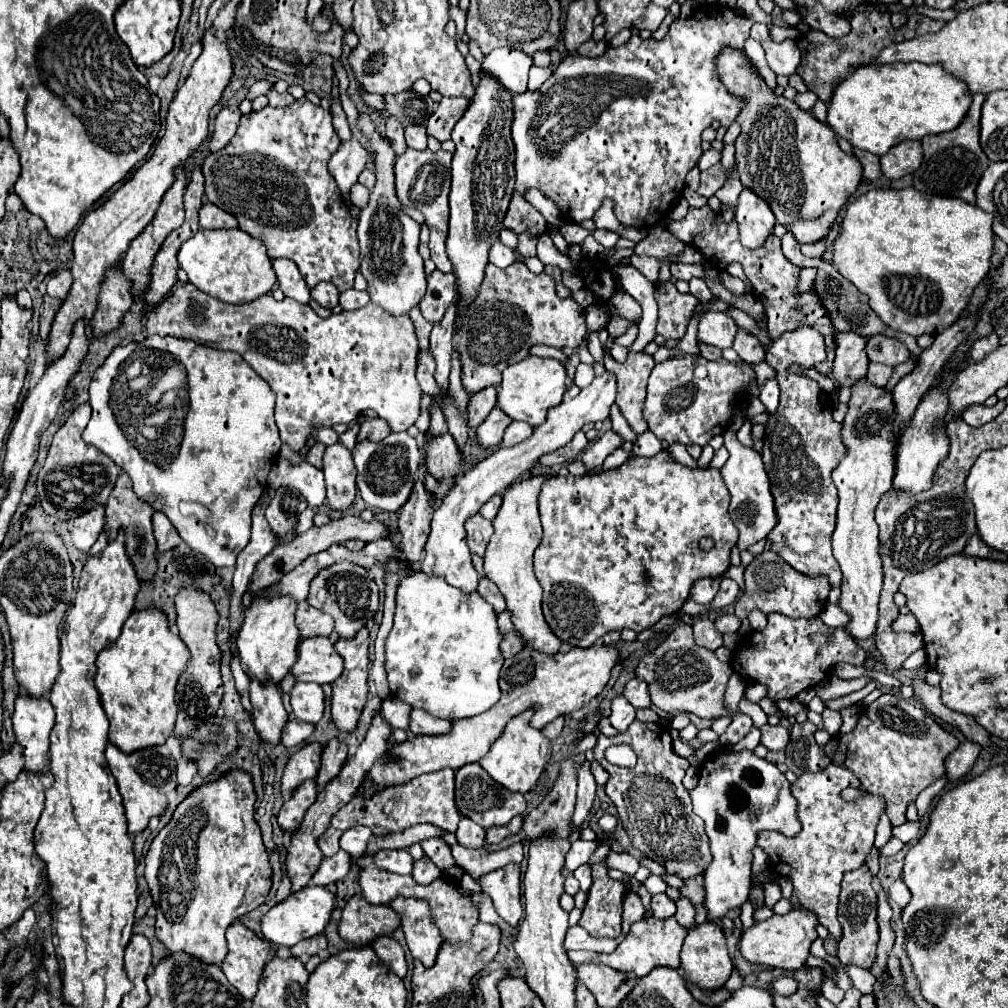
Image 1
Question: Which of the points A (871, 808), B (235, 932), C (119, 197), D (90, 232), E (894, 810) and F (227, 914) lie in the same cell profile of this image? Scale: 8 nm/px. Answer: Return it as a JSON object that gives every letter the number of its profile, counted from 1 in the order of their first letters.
{"A":1,"B":2,"C":3,"D":3,"E":4,"F":5}

